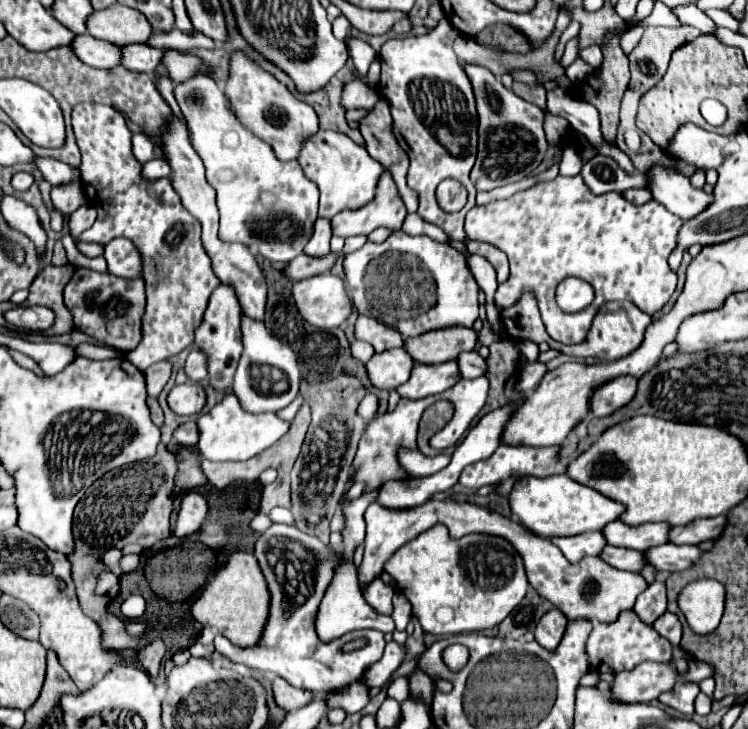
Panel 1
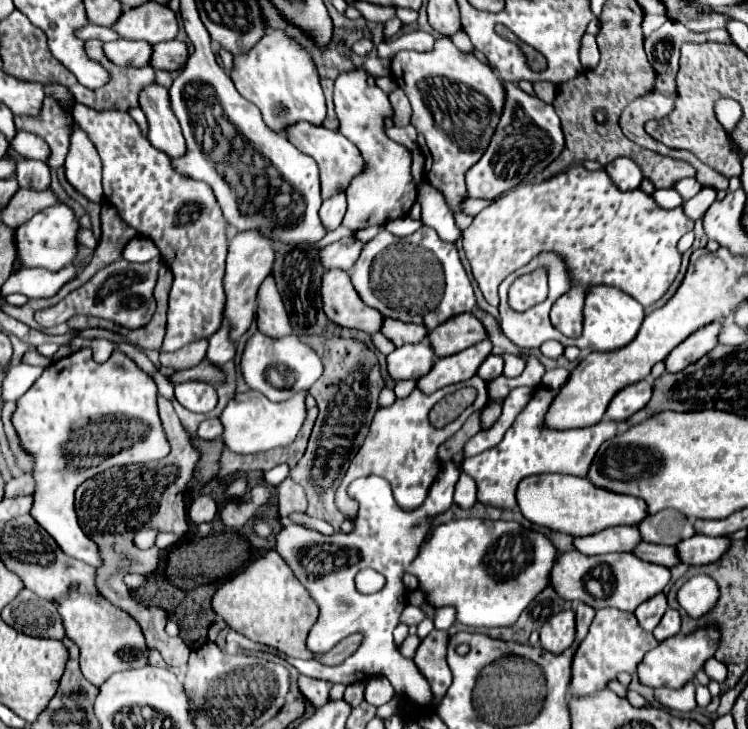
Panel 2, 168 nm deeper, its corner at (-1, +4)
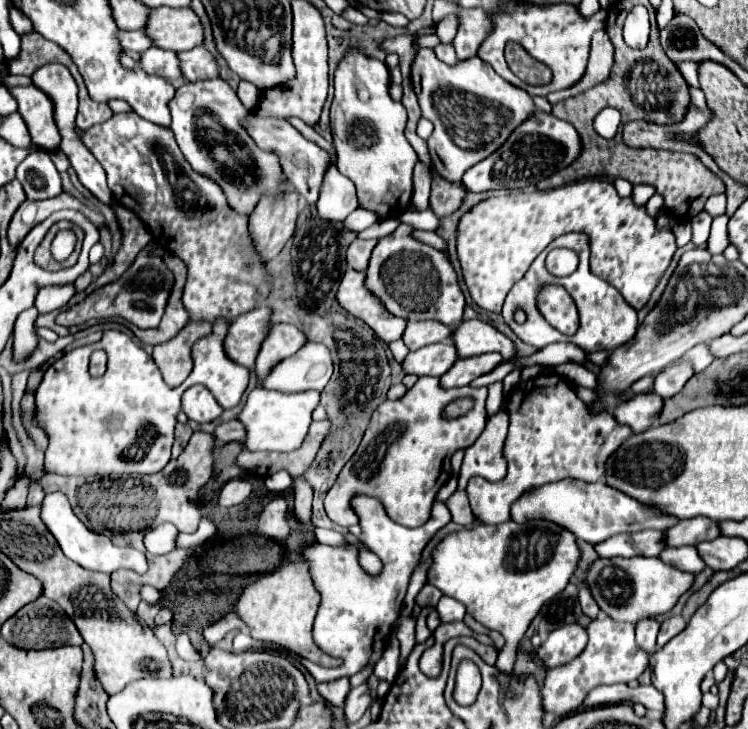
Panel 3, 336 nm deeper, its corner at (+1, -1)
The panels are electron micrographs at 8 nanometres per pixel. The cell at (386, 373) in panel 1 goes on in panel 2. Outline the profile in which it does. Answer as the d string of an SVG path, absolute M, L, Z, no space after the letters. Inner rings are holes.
M424 341L394 349L386 357L386 369L394 381L404 381L404 379L416 381L430 371L432 361L434 361L434 351L428 345L428 341Z

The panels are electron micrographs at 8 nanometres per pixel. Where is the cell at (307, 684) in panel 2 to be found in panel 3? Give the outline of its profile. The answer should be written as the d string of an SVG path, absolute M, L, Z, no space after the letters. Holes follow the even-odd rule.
M340 678L334 682L318 684L318 692L332 704L332 706L344 706L344 700L350 692L350 678Z

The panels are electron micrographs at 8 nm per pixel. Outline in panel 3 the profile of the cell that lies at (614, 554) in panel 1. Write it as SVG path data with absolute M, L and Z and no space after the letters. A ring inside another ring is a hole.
M682 546L682 548L666 548L660 558L666 562L666 564L672 564L680 570L686 570L686 572L702 572L706 568L704 560L700 560L700 554L698 554L698 548L696 546Z

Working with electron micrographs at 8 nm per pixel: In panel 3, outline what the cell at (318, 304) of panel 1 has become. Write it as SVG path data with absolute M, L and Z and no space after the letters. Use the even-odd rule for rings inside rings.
M348 270L340 282L338 302L342 308L364 320L384 342L400 340L408 322L404 318L392 316L372 292L364 288L364 274L358 270Z

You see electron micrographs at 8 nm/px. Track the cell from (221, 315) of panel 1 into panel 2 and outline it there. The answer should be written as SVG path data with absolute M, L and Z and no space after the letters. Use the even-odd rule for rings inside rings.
M244 231L238 233L228 247L228 259L226 259L226 273L224 273L224 293L226 293L226 305L224 305L224 323L230 323L230 339L238 343L238 339L250 329L254 321L254 309L256 309L256 291L264 277L270 273L274 263L274 251L272 241L264 239L258 231Z

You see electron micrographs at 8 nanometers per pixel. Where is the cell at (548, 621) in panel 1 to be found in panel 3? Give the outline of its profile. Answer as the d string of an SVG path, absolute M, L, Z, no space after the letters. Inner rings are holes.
M564 624L556 628L548 640L538 648L538 658L548 666L562 666L572 662L588 644L588 634L580 624Z

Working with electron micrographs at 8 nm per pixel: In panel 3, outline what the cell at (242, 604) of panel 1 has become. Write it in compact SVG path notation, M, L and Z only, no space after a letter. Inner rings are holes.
M284 562L270 574L264 574L250 586L246 586L238 604L236 614L250 626L252 638L284 646L320 666L340 666L340 658L332 658L322 652L312 638L312 624L320 606L320 594L316 592L308 562Z

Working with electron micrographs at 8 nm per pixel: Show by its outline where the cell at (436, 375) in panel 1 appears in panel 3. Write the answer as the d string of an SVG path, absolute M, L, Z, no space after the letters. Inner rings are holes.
M490 352L490 354L480 354L480 356L472 356L472 358L460 358L456 360L456 364L440 378L444 388L454 388L454 386L468 386L474 378L492 372L492 368L496 368L498 364L502 364L502 356L498 352Z

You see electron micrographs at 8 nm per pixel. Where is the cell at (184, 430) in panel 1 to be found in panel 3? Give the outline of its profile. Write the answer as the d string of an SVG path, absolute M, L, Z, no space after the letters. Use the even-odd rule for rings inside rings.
M230 420L230 422L224 422L220 424L216 430L214 430L214 436L220 440L220 442L234 442L234 440L244 440L246 432L244 432L244 426L240 424L240 420Z

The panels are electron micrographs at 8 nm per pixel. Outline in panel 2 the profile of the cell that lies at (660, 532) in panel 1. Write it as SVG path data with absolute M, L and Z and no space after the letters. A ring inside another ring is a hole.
M664 509L656 515L648 515L634 527L638 527L644 541L658 545L676 545L694 535L692 521L674 509Z

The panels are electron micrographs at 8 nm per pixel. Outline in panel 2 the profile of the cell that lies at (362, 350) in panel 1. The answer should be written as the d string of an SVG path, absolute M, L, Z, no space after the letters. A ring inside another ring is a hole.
M374 333L374 335L372 335L372 345L374 345L382 355L388 355L390 351L394 351L394 345L392 345L382 333Z

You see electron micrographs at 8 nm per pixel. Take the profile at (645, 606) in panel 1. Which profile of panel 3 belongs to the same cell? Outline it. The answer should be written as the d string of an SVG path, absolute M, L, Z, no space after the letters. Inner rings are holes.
M646 618L640 620L636 624L636 644L648 652L648 656L652 656L658 648L656 648L656 636L658 636L658 628L660 624L654 618Z

